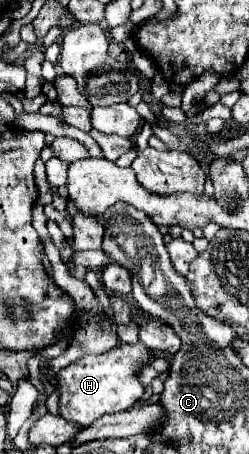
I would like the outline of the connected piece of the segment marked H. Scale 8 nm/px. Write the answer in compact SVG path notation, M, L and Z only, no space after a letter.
M142 342L130 346L120 344L104 354L86 354L80 360L72 362L64 370L58 372L58 392L60 392L60 414L82 426L98 420L102 414L116 414L128 410L134 402L138 402L144 394L144 386L138 380L140 370L154 362L156 352L150 352Z

